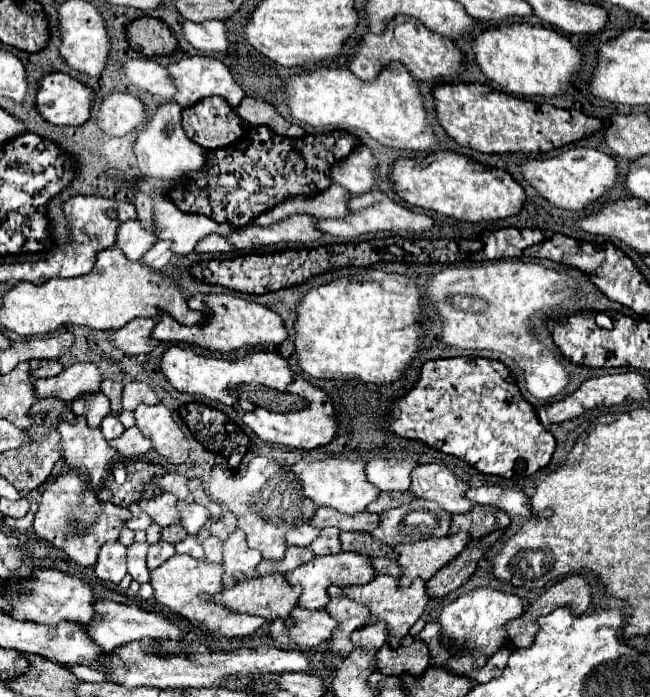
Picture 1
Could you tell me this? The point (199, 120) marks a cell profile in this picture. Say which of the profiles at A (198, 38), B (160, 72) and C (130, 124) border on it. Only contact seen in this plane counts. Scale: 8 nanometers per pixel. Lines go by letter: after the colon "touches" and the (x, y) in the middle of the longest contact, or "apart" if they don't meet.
A: apart
B: apart
C: apart

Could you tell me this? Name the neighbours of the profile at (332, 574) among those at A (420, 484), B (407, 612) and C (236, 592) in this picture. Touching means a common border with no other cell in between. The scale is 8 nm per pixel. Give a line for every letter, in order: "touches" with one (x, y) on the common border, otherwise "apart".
A: apart
B: touches (360, 584)
C: touches (294, 584)

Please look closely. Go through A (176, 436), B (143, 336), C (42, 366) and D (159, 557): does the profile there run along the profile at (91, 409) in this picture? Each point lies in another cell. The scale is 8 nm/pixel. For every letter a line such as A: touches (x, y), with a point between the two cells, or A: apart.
A: apart
B: apart
C: apart
D: apart

